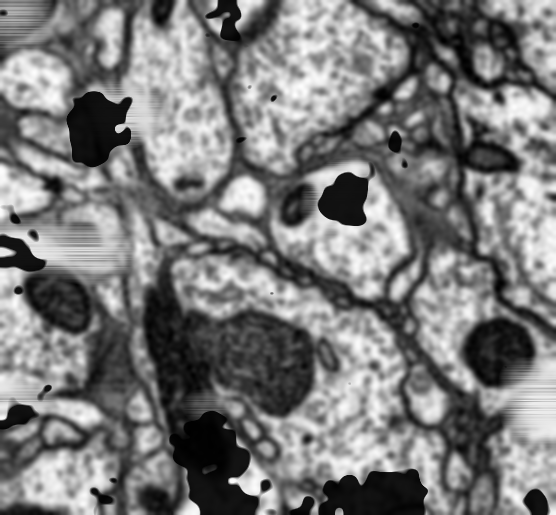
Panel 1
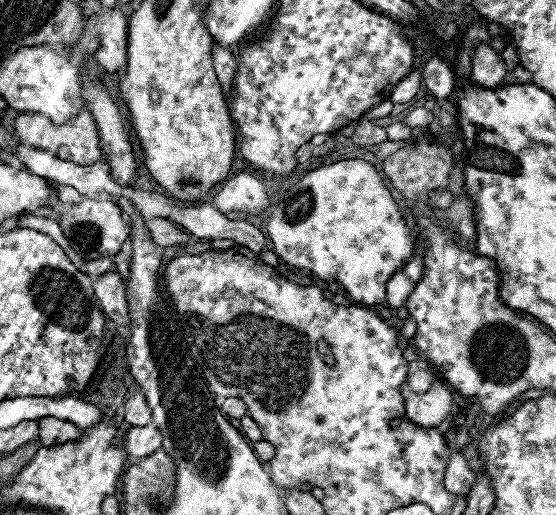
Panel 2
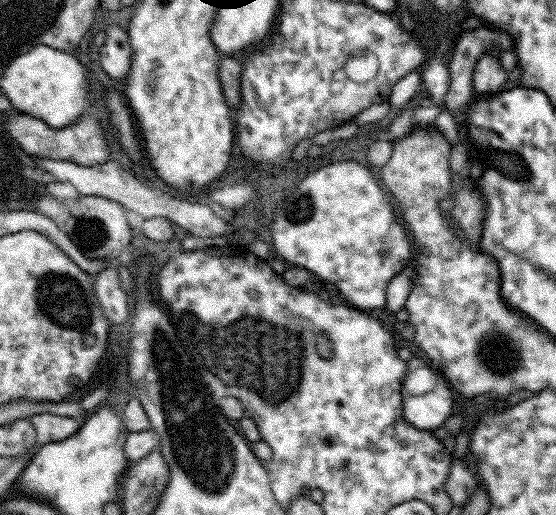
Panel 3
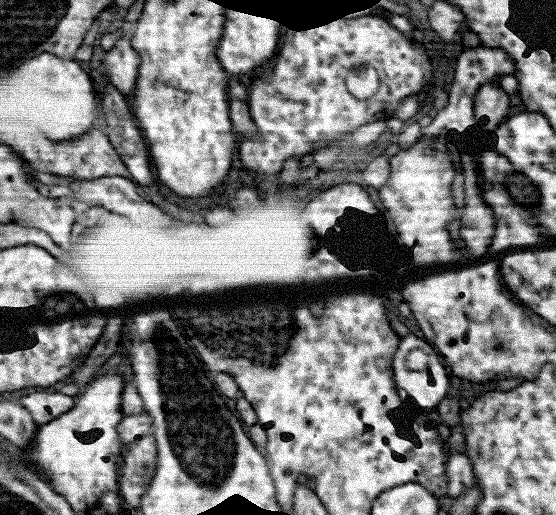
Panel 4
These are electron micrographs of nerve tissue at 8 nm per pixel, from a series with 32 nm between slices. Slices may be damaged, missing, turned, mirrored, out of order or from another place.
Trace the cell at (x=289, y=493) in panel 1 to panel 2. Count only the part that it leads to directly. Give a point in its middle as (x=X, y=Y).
(x=302, y=506)

